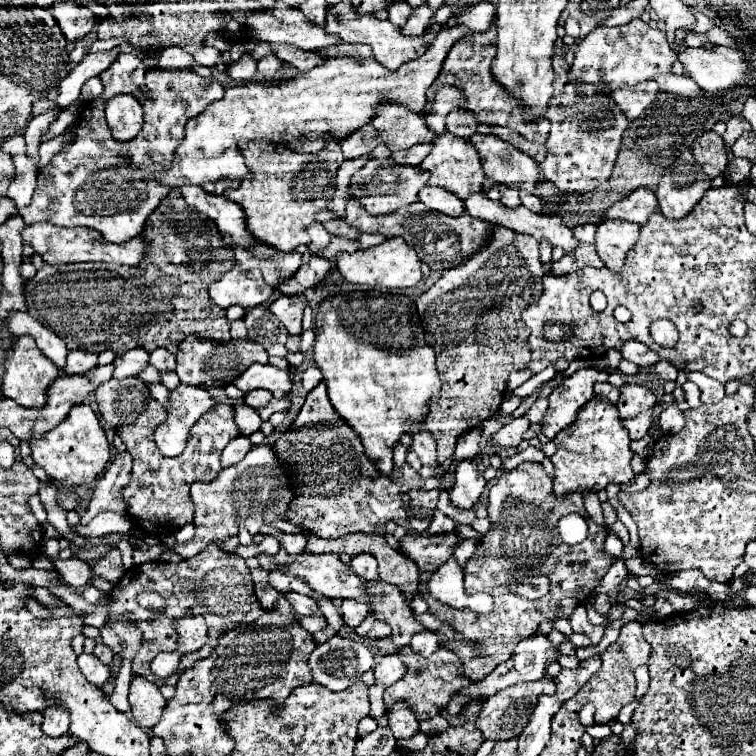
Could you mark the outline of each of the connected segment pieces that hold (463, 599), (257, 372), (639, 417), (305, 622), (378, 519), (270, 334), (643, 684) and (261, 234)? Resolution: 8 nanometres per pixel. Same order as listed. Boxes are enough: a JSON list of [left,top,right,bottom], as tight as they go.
[[428,556,468,608],[234,364,292,392],[624,410,652,440],[300,614,326,634],[272,382,424,538],[244,306,288,348],[634,666,650,700],[224,138,342,252]]

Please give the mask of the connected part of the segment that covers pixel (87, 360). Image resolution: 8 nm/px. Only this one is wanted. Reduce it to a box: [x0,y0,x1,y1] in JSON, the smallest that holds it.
[66,350,98,374]

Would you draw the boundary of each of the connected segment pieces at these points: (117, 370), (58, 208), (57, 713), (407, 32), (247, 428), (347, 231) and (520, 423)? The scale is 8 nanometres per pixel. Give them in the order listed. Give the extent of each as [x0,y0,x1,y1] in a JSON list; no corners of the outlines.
[[112,348,148,378],[20,54,224,242],[44,704,70,738],[400,6,434,36],[236,406,262,436],[324,218,360,240],[492,416,528,448]]

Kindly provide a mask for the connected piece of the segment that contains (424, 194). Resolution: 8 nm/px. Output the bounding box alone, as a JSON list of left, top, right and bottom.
[418,186,466,216]

